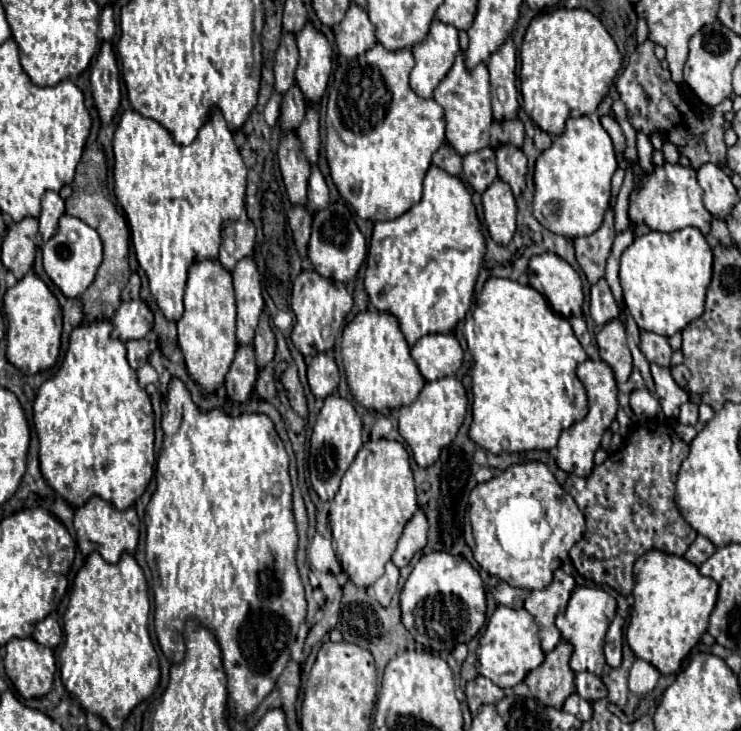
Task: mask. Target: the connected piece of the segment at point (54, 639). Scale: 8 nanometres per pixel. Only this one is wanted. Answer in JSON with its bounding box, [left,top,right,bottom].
[32,616,62,648]

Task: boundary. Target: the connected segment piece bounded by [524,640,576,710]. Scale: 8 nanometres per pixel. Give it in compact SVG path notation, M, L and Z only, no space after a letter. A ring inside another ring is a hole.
M562 640L552 652L546 654L546 660L526 676L524 684L544 706L554 706L560 710L564 700L576 690L574 672L568 666L570 656L572 644Z

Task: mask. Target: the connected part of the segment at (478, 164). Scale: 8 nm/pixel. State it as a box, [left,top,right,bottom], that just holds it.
[462,146,496,194]

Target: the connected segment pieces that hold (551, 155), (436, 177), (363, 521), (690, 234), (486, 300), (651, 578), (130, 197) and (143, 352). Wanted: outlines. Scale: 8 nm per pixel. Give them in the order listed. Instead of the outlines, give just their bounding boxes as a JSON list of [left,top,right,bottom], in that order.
[[534,116,618,238],[364,166,486,348],[330,440,418,588],[620,228,712,336],[464,278,588,454],[626,550,718,676],[114,110,246,322],[126,339,150,370]]

